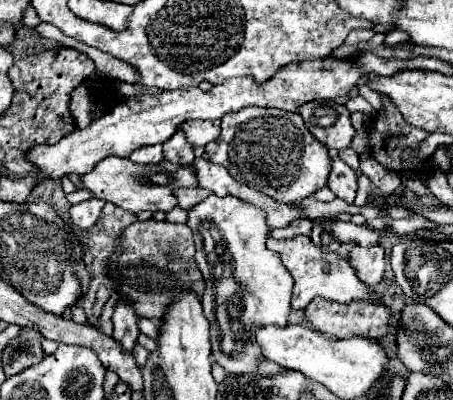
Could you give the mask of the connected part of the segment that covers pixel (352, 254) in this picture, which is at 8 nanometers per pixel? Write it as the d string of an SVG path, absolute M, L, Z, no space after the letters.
M355 245L349 249L347 261L355 269L359 281L363 281L367 287L375 287L381 283L385 273L385 251L381 245L375 247Z

